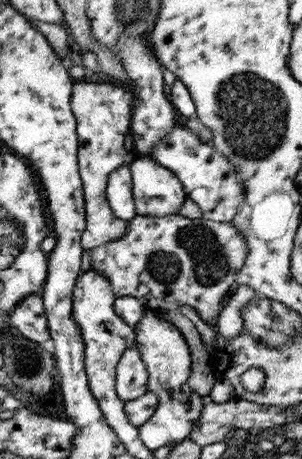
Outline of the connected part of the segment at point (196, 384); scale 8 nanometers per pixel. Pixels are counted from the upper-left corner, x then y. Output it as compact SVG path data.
M165 309L161 313L165 313L165 319L177 327L187 340L192 359L192 368L188 379L189 387L201 396L208 396L212 392L212 387L217 378L212 372L210 355L199 331L197 331L197 327L180 311Z

